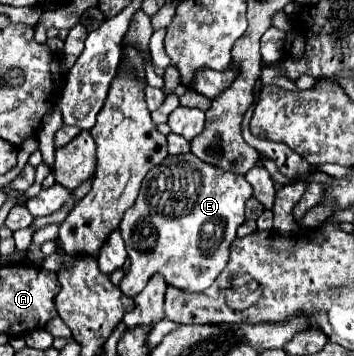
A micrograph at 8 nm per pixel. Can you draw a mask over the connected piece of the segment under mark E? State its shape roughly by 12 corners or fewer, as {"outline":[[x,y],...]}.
{"outline":[[193,153],[155,165],[119,225],[135,297],[205,291],[253,189]]}

